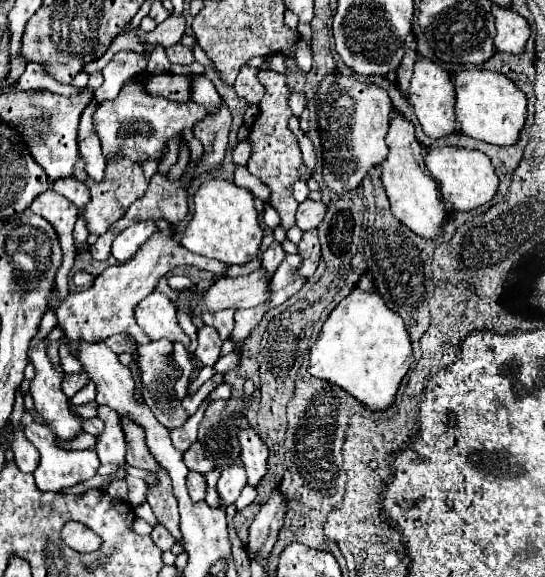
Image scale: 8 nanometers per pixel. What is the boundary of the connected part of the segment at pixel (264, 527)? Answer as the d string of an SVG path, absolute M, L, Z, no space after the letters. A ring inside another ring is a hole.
M275 487L249 527L249 559L269 557L287 513L287 497Z

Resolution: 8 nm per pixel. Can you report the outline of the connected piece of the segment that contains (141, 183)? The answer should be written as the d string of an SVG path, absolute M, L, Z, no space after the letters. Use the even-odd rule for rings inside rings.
M79 157L74 166L73 174L77 180L84 182L90 189L91 201L87 203L85 211L83 211L83 217L87 221L87 227L89 227L89 233L95 233L95 235L103 235L107 233L107 229L125 215L125 211L131 207L133 201L141 199L147 191L147 181L143 177L143 167L127 157L117 157L117 159L109 159L107 161L107 167L105 167L105 177L103 181L93 181L85 172L85 162L83 157ZM125 169L133 169L133 173L125 171Z

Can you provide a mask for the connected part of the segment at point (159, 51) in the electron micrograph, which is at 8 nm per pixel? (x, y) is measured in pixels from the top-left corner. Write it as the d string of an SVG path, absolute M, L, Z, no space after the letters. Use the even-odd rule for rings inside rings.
M161 45L155 47L155 51L149 55L149 63L147 63L147 71L151 75L159 75L159 73L165 73L169 71L169 61L167 61L167 55L165 55L165 49Z

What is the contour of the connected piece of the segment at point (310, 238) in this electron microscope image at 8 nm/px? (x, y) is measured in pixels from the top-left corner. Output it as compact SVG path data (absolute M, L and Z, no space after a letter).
M317 229L303 233L303 239L299 243L299 253L303 257L303 265L299 267L299 275L311 277L315 273L315 269L319 265L319 257L321 257L321 245L317 239Z

